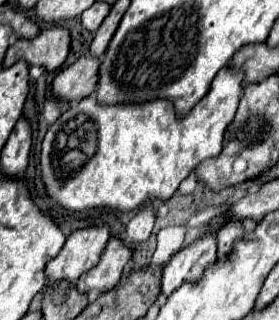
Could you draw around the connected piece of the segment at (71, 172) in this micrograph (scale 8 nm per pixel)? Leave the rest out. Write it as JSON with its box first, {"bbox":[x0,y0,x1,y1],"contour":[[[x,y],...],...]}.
{"bbox":[40,67,242,213],"contour":[[[226,67],[214,77],[210,91],[180,121],[174,115],[172,101],[148,101],[146,105],[98,105],[94,97],[86,97],[72,103],[42,139],[40,169],[48,197],[72,213],[94,207],[132,211],[148,199],[170,199],[180,181],[186,179],[204,159],[220,155],[224,131],[234,119],[240,95],[242,73],[234,73]]]}

